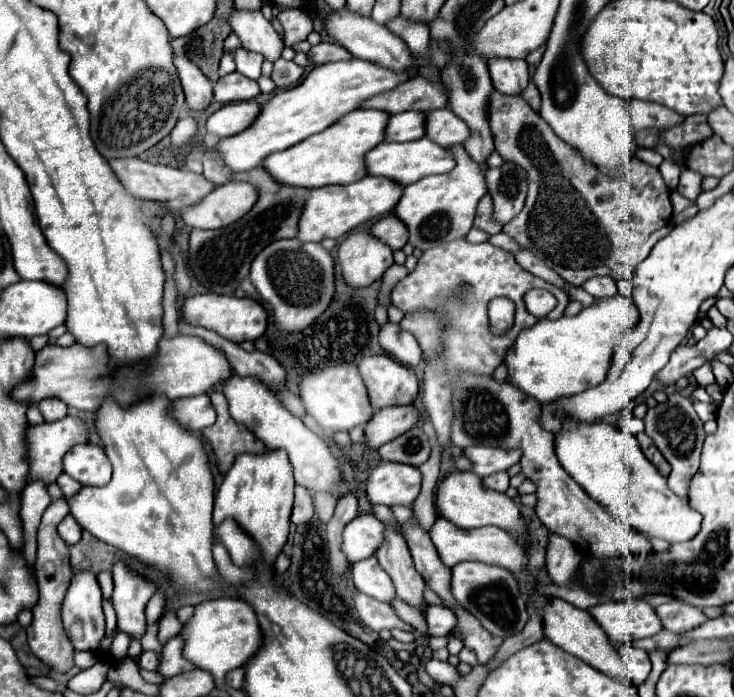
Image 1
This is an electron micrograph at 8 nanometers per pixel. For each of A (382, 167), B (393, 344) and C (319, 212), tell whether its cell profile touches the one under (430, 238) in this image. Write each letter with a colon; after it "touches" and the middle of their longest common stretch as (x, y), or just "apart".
A: touches (438, 173)
B: apart
C: touches (399, 199)

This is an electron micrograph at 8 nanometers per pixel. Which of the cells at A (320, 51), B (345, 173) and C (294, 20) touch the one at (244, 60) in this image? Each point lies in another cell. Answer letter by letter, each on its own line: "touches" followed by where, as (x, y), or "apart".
A: apart
B: apart
C: apart

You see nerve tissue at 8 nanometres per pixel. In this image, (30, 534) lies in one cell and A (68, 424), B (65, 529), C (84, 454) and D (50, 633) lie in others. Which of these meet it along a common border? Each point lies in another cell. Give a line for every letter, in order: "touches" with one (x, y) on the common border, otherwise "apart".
A: touches (40, 480)
B: apart
C: apart
D: touches (37, 536)

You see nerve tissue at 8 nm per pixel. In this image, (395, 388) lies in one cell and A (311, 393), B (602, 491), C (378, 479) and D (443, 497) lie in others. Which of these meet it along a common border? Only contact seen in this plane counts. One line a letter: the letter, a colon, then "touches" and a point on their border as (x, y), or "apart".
A: touches (365, 387)
B: apart
C: apart
D: apart

